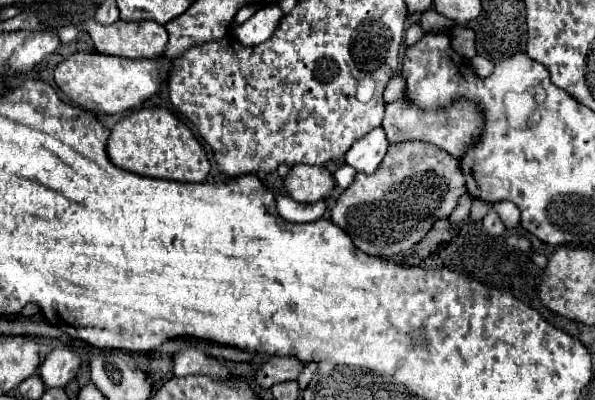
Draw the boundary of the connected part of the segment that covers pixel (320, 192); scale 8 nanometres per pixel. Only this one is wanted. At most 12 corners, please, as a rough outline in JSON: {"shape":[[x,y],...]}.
{"shape":[[300,164],[284,178],[296,202],[314,204],[332,194],[328,168]]}

